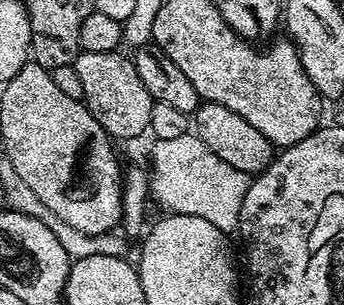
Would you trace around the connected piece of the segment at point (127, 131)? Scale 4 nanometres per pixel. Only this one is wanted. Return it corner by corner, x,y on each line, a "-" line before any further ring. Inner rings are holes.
78,52
74,61
82,80
85,104
106,134
119,139
133,139
150,130
153,97
143,85
132,60
120,52

